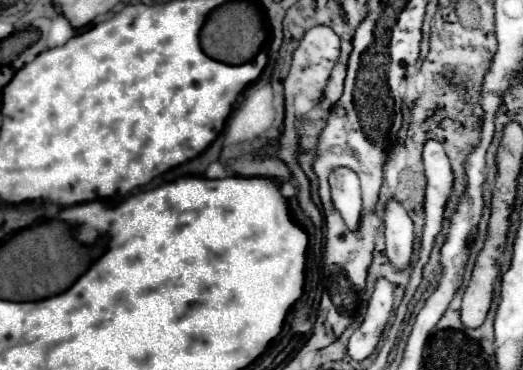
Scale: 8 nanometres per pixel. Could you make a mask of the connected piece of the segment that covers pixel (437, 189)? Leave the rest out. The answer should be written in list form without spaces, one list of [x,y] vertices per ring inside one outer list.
[[[427,140],[427,142],[425,142],[425,146],[423,146],[423,164],[425,164],[425,176],[427,176],[427,192],[425,192],[425,226],[423,226],[423,236],[421,236],[421,250],[419,250],[419,260],[417,260],[417,264],[413,266],[409,284],[407,284],[407,288],[405,288],[405,298],[403,298],[401,308],[399,308],[397,322],[393,324],[393,332],[391,332],[393,336],[395,336],[395,332],[397,332],[397,326],[401,324],[401,316],[403,316],[405,310],[407,310],[407,302],[413,298],[413,294],[415,294],[419,282],[421,282],[421,272],[423,272],[423,266],[425,266],[427,260],[429,260],[429,252],[431,252],[431,248],[433,248],[435,234],[441,230],[445,202],[447,202],[447,196],[449,196],[451,186],[453,186],[453,172],[451,172],[449,160],[447,160],[447,156],[445,156],[443,146],[441,146],[437,140]]]

